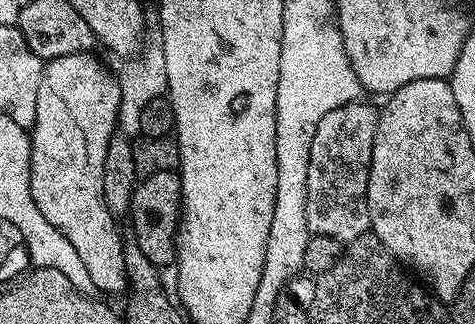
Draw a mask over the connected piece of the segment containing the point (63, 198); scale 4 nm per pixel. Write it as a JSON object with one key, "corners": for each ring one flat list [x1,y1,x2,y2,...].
{"corners":[[94,53,70,54,69,56,61,56,60,58,50,59,43,67,43,75,41,76,41,88,37,88,37,120,29,131,31,139,31,165,29,173,31,173,31,195,29,201,37,204,37,208,41,212,41,216,45,216,45,220,49,220,49,224,53,224,53,228,57,228,57,232,61,238,69,240,69,244,73,244,73,248,77,251,77,256,81,256,81,264,85,264,85,272,89,272,89,280,93,280,95,290,101,292,104,290,107,294,119,294,128,289,128,282,125,270,125,259,122,256,124,235,119,235,117,220,109,212,109,204,105,204,105,192,101,189,101,180,105,180,105,156,109,148,109,140,116,137,117,123,119,121,119,105,121,104,121,92,119,91,119,79,114,73,111,74,95,59]]}

